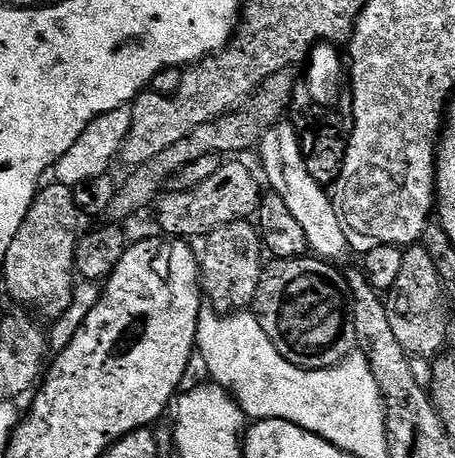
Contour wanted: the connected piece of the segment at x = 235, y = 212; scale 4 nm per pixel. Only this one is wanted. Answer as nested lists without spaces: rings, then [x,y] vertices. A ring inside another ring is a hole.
[[[227,160],[217,168],[217,172],[213,172],[213,176],[209,176],[209,180],[205,180],[205,184],[197,184],[197,188],[189,192],[164,193],[157,202],[159,226],[163,229],[160,231],[180,240],[203,240],[229,222],[247,220],[258,215],[261,189],[257,174],[256,178],[243,160]]]

